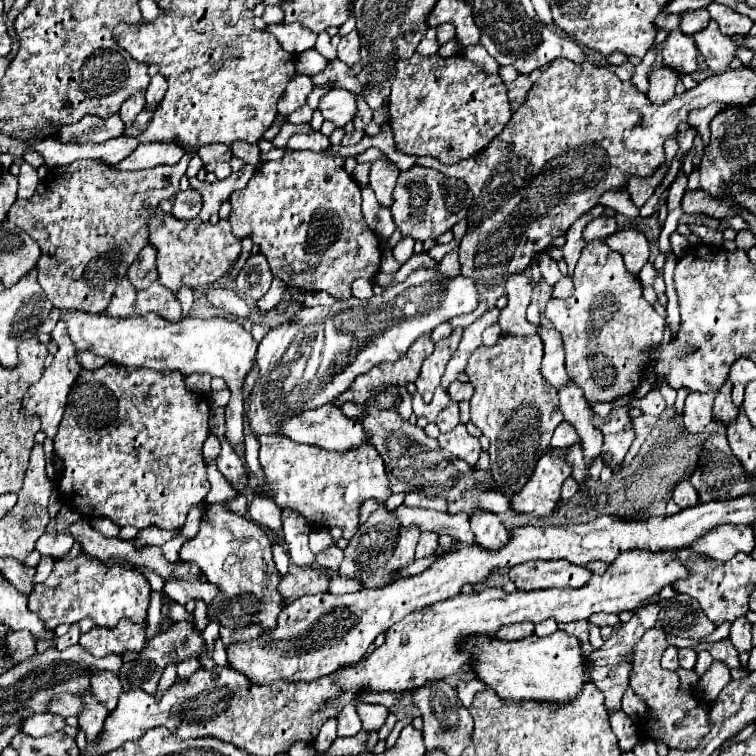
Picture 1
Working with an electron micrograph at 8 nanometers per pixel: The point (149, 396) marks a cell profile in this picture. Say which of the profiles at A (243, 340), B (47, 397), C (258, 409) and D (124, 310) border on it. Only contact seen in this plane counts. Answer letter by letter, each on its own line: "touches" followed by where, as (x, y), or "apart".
A: touches (146, 369)
B: touches (66, 402)
C: apart
D: apart

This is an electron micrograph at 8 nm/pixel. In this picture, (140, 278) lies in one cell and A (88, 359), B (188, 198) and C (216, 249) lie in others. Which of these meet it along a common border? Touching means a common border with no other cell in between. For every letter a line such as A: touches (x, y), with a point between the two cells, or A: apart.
A: apart
B: apart
C: touches (155, 260)

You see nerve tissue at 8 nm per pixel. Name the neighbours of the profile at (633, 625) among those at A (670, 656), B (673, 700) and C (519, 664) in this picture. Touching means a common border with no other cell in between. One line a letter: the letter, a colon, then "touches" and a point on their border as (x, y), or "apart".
A: apart
B: touches (633, 651)
C: touches (582, 648)

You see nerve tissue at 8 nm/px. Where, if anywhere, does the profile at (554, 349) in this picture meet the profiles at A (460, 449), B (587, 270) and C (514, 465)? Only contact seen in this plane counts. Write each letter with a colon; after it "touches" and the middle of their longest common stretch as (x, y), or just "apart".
A: apart
B: touches (563, 351)
C: touches (541, 365)

